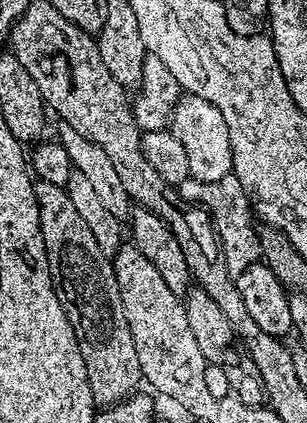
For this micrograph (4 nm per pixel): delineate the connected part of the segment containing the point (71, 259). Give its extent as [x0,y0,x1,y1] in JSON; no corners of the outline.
[36,181,142,406]

